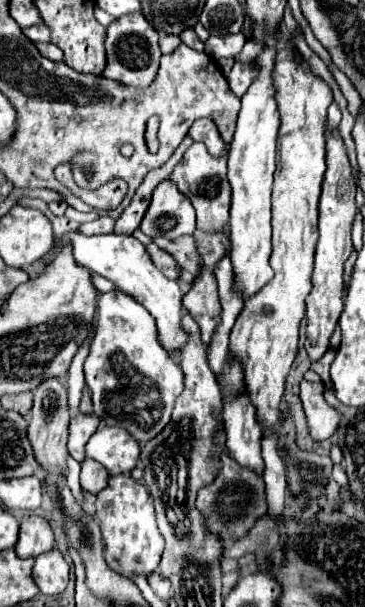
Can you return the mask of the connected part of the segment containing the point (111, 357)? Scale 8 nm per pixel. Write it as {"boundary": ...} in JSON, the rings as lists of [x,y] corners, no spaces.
{"boundary":[[[106,292],[98,302],[96,336],[84,362],[86,384],[92,394],[94,414],[108,426],[126,428],[140,444],[146,444],[170,422],[174,400],[182,394],[184,374],[158,342],[156,322],[126,292]]]}

